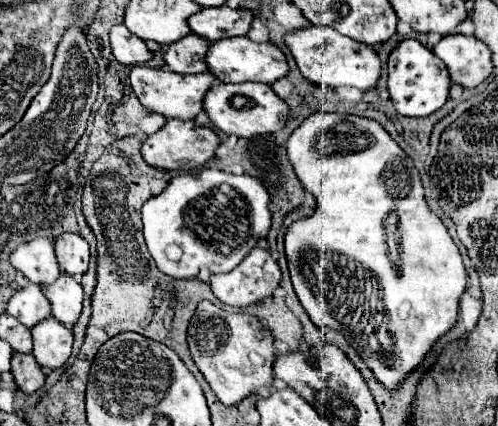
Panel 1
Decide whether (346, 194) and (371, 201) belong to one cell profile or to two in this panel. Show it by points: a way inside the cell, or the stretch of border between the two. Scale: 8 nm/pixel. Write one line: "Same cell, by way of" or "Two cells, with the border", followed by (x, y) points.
Same cell, by way of (362, 191)

